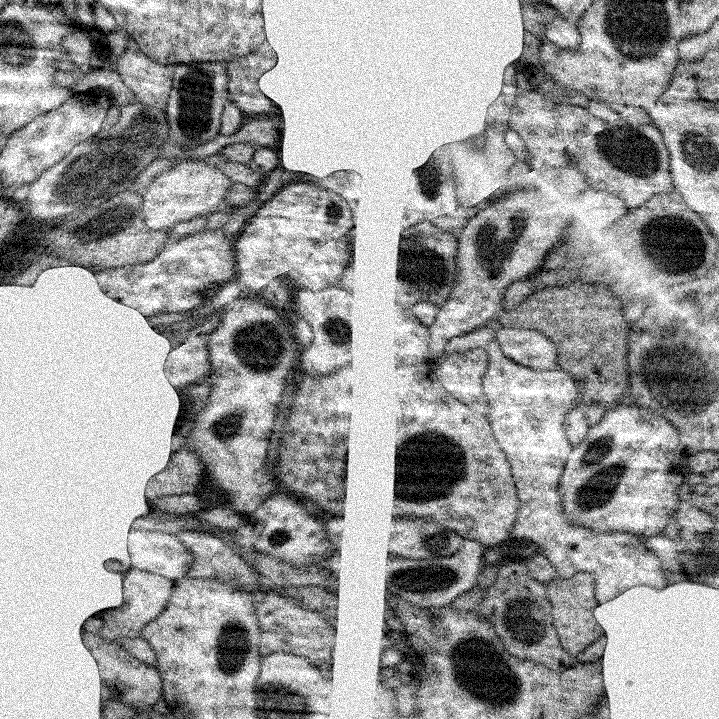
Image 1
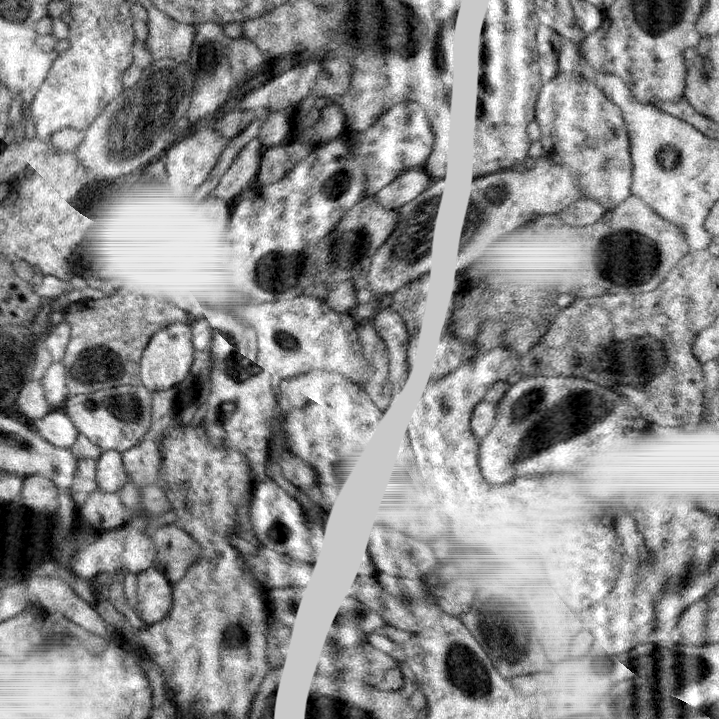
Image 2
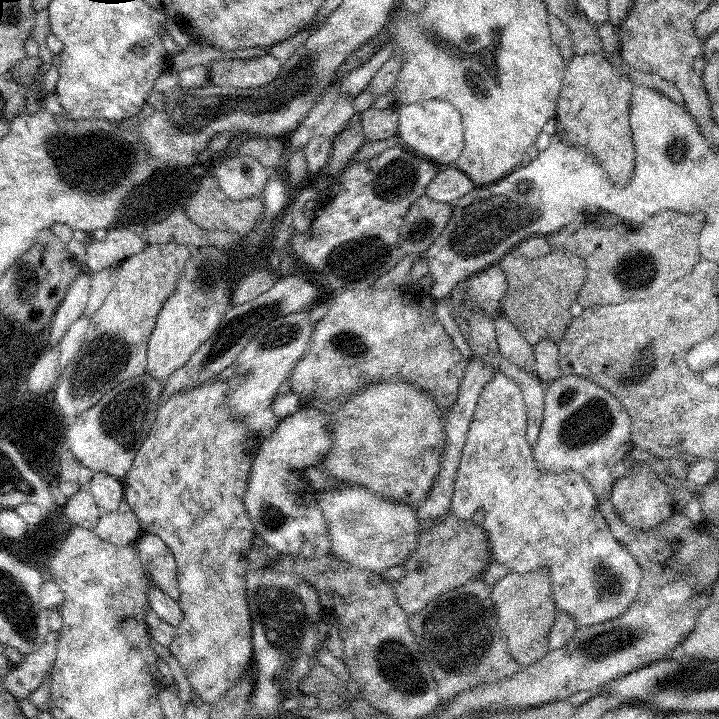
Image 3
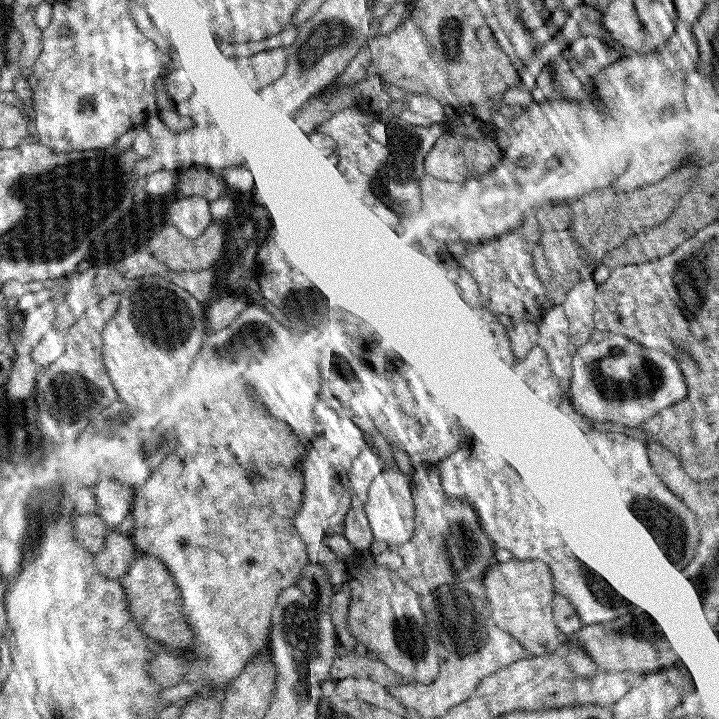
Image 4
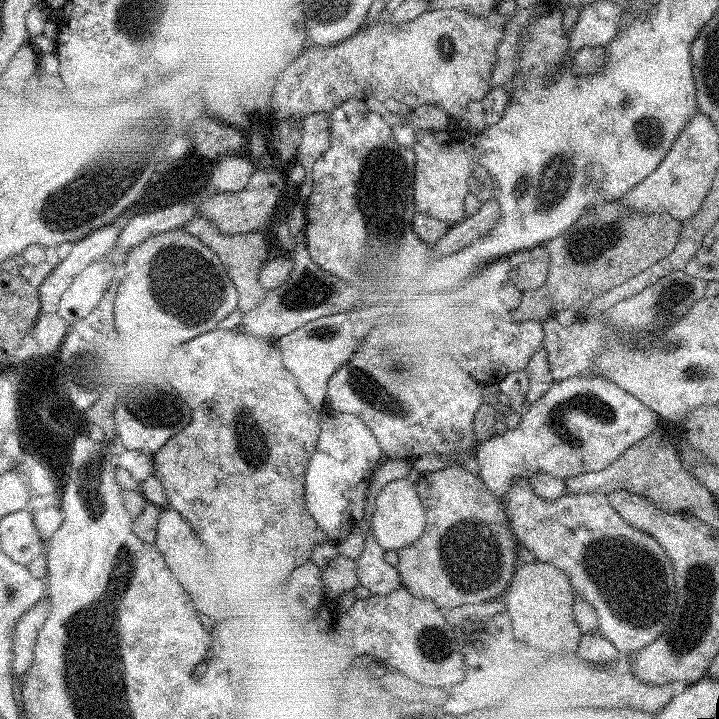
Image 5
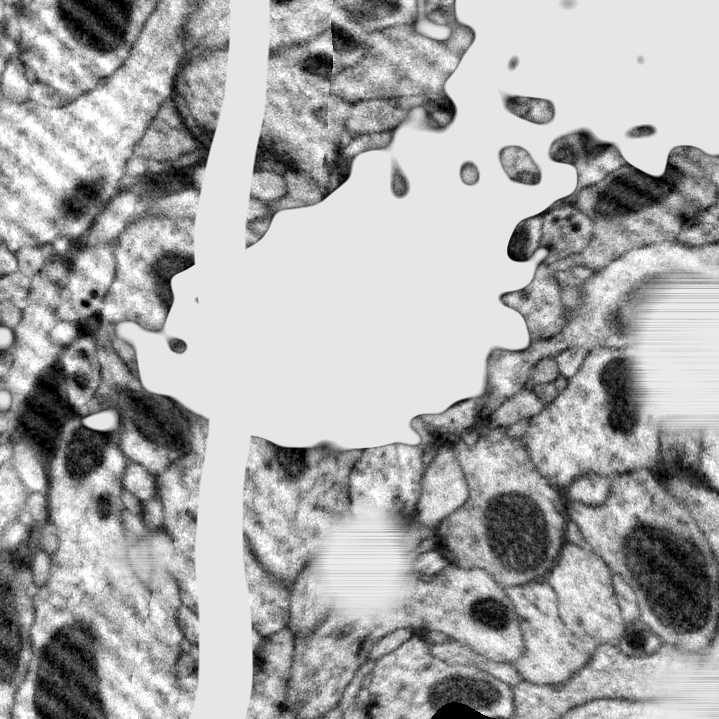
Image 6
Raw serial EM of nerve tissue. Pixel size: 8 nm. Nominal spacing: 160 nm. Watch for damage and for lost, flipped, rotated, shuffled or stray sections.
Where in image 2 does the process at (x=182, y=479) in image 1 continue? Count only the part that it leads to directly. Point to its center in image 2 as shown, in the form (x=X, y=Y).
(x=142, y=464)

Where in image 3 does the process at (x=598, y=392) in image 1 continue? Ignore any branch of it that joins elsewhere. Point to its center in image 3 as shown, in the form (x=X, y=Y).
(x=538, y=302)

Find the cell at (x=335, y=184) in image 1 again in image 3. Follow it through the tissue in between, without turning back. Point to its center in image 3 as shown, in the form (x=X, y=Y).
(x=429, y=127)

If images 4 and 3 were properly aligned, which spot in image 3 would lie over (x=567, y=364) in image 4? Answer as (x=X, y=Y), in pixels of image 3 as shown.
(x=537, y=401)

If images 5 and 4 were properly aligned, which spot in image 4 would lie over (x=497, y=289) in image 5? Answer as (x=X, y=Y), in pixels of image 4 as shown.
(x=529, y=235)

